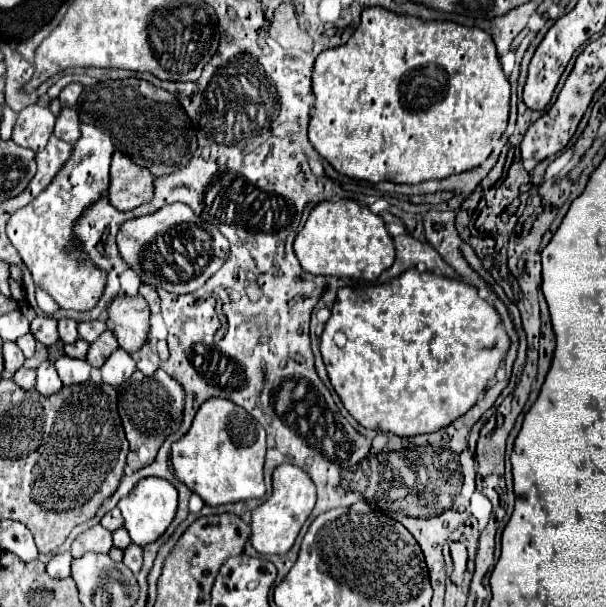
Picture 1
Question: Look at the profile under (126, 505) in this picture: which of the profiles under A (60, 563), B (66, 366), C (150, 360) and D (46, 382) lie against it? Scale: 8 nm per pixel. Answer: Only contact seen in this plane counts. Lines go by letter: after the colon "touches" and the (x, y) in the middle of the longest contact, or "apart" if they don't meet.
A: apart
B: apart
C: apart
D: apart

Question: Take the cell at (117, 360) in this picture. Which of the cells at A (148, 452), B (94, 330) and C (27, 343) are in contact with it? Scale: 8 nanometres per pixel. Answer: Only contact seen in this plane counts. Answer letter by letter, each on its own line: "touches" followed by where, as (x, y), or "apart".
A: touches (127, 379)
B: apart
C: apart

